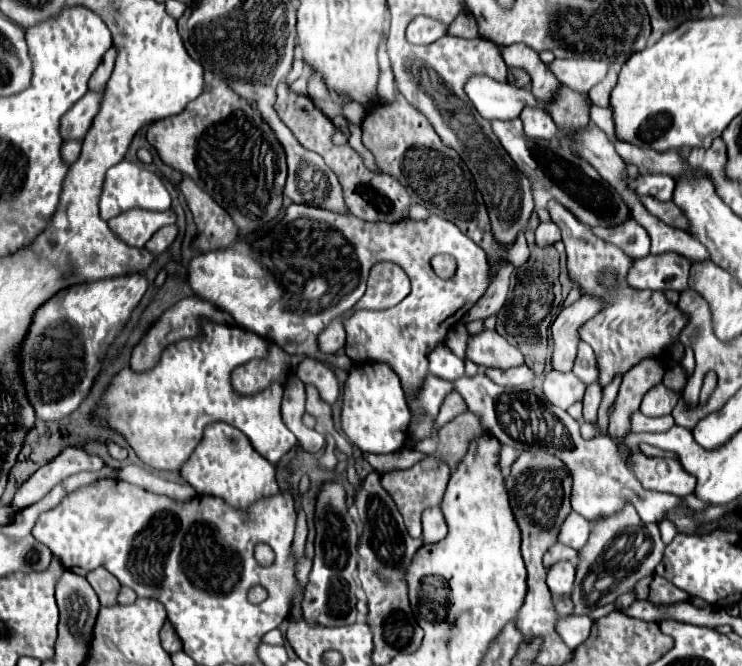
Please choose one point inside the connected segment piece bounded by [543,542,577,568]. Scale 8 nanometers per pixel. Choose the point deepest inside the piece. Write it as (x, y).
(558, 552)

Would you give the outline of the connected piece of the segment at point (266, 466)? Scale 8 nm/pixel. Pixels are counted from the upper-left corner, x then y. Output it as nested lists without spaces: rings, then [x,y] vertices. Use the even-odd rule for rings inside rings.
[[[225,422],[207,426],[199,446],[181,468],[181,476],[197,490],[197,494],[219,496],[229,506],[235,506],[243,512],[247,512],[257,500],[273,496],[273,486],[277,486],[275,466],[253,450],[249,438],[243,432]]]

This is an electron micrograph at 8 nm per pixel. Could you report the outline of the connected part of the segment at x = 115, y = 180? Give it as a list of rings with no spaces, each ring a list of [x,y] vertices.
[[[123,160],[107,170],[103,192],[101,192],[99,200],[99,214],[103,220],[109,221],[111,218],[119,216],[121,212],[125,212],[127,208],[169,210],[169,206],[171,206],[171,194],[167,192],[165,184],[161,182],[161,178],[155,172],[141,170],[139,166],[135,166],[129,160]]]

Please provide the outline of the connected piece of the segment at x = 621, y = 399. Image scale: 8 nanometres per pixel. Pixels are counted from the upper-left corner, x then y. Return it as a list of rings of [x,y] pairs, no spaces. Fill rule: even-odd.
[[[645,358],[623,376],[619,396],[615,400],[615,410],[609,416],[611,436],[623,438],[629,432],[627,424],[629,424],[631,412],[639,408],[643,394],[661,382],[663,374],[665,374],[665,366],[659,360]]]

